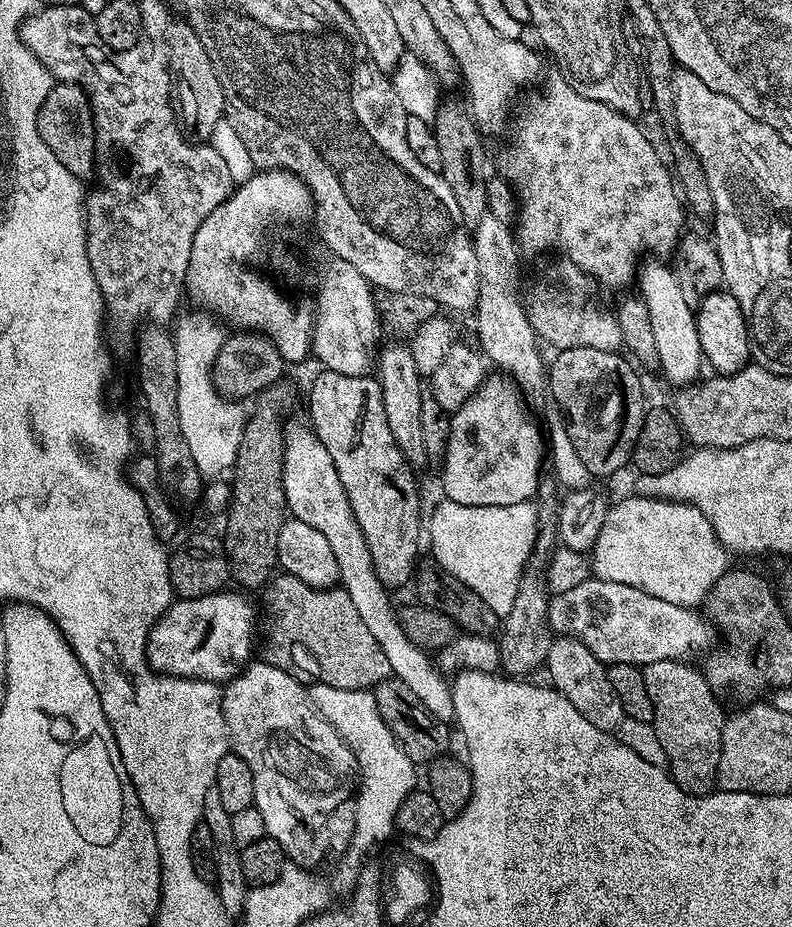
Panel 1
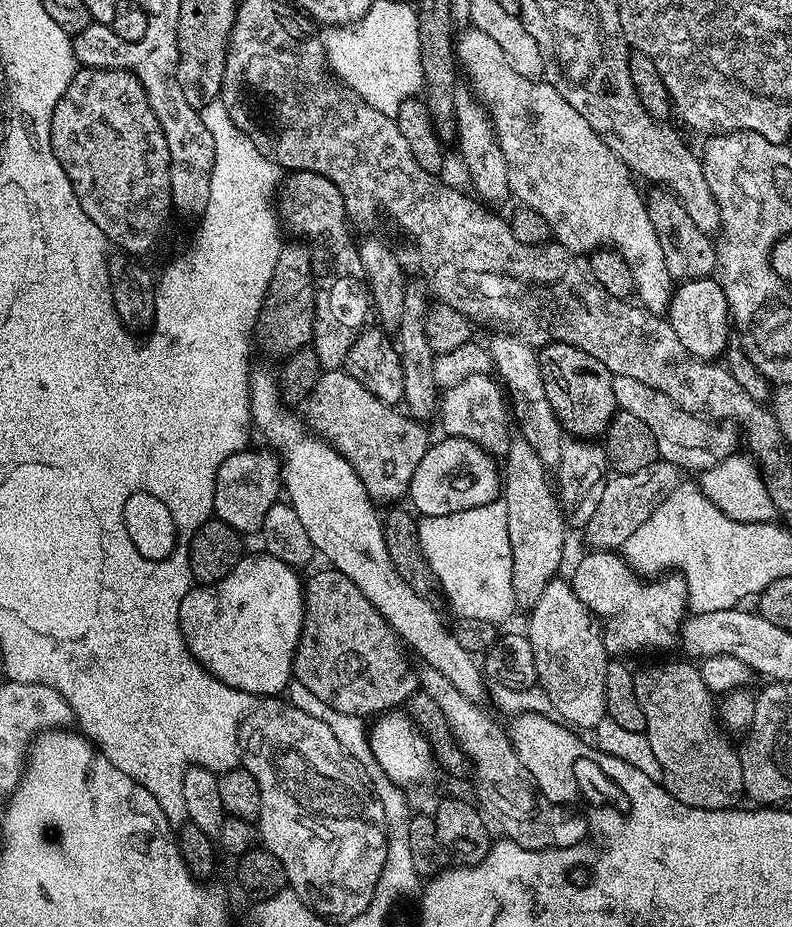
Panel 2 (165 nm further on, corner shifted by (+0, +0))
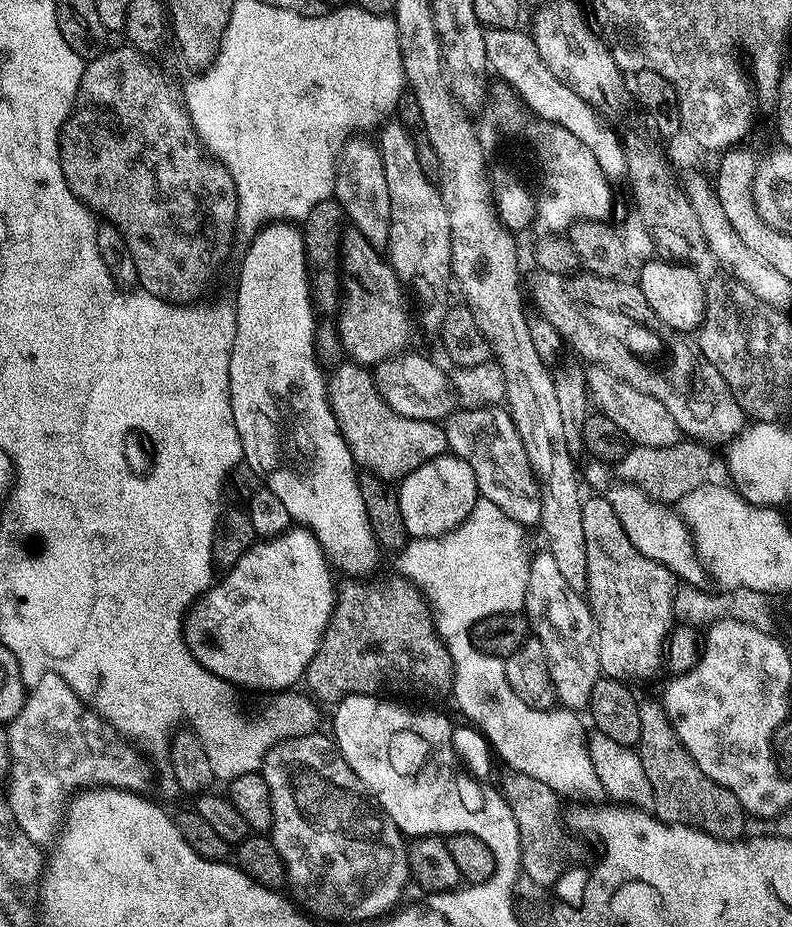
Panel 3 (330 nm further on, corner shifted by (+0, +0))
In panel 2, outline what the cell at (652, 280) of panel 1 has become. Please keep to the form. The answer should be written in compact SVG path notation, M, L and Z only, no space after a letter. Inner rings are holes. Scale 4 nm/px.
M469 27L467 31L461 31L456 37L456 59L463 75L465 72L472 83L471 91L492 120L492 129L496 131L502 154L512 172L510 186L513 197L523 207L538 210L538 214L546 218L555 243L566 246L571 252L591 254L609 247L622 254L630 266L630 274L634 274L635 295L639 303L654 315L664 316L668 303L672 301L674 281L670 270L666 270L662 242L658 242L658 234L654 234L654 222L650 222L645 197L642 192L640 196L639 190L632 185L634 173L622 163L618 154L614 154L614 150L610 150L610 146L606 146L590 122L586 122L586 118L578 114L578 110L574 110L574 106L570 106L562 94L558 94L555 84L518 74L494 38L489 38L474 27Z

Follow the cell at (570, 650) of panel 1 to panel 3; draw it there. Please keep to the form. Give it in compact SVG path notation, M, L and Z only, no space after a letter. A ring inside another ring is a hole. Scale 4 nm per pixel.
M540 550L537 556L535 553L531 557L523 611L528 617L531 635L542 642L542 650L546 650L550 682L556 691L557 701L569 710L587 709L594 682L598 682L602 675L596 645L596 623L588 609L587 599L573 590L566 578L562 578L554 558L546 550Z

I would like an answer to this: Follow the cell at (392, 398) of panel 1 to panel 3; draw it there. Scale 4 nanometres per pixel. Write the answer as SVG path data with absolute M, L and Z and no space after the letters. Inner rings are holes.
M351 138L344 144L337 162L334 199L344 209L347 223L357 228L368 241L381 250L388 247L390 234L390 190L386 186L384 163L375 143Z

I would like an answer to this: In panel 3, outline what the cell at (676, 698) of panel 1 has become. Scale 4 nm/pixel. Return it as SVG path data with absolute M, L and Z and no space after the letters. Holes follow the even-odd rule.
M659 699L644 700L640 705L642 734L638 751L642 758L642 770L650 778L654 790L654 812L665 824L687 824L711 832L722 840L734 840L745 835L744 807L734 798L726 786L712 780L702 772L698 762L690 758L675 729L672 728L664 705Z

